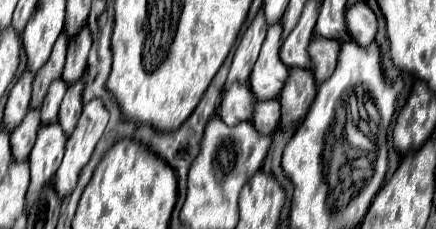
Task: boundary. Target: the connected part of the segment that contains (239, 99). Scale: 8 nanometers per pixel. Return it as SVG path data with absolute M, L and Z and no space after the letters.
M233 84L223 94L219 116L225 124L235 126L235 122L249 120L253 116L253 108L255 108L255 94L249 88L249 84Z

